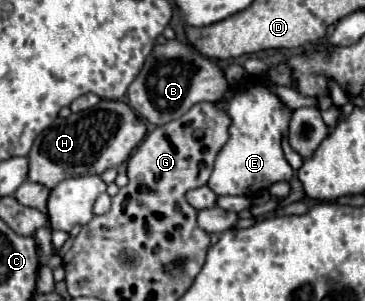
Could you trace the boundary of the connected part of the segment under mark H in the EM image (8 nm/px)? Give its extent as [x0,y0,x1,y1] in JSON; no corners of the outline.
[29,100,145,188]

